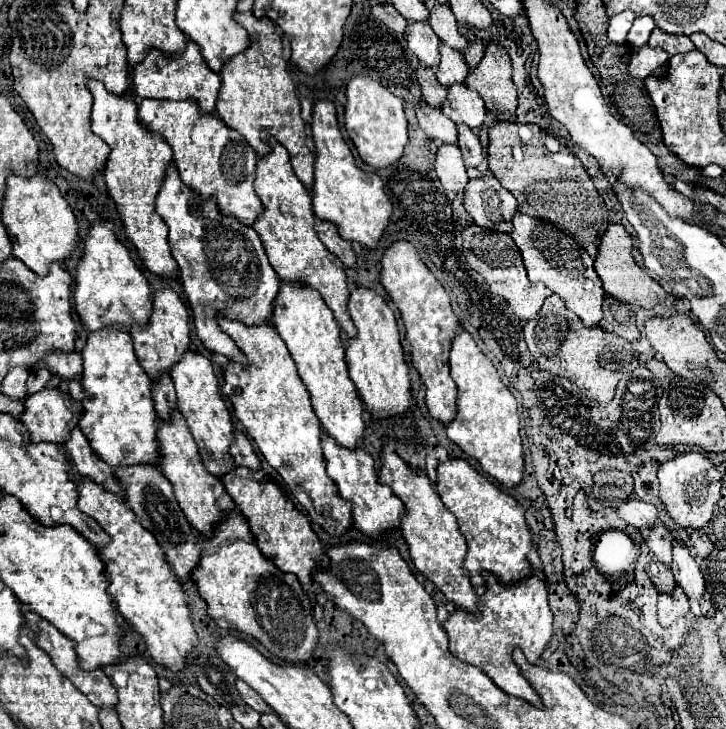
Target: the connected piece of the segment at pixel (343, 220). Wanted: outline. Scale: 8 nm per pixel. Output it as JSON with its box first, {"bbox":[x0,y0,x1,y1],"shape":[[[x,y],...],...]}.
{"bbox":[313,101,391,249],"shape":[[[317,101],[313,109],[313,141],[317,147],[315,155],[315,185],[313,185],[313,211],[321,221],[337,225],[339,235],[345,241],[359,243],[367,249],[375,249],[385,227],[391,219],[391,201],[383,193],[383,181],[375,173],[361,171],[343,135],[339,133],[339,123],[335,107],[329,101]]]}

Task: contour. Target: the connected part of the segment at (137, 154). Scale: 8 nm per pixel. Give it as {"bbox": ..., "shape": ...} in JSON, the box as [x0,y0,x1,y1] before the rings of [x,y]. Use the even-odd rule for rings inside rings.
{"bbox":[89,79,179,279],"shape":[[[89,79],[89,91],[95,99],[91,131],[111,147],[109,161],[105,165],[105,183],[123,221],[125,237],[135,245],[145,269],[163,279],[173,279],[179,275],[179,267],[171,257],[167,225],[155,211],[155,195],[165,181],[165,173],[173,161],[173,151],[159,135],[141,129],[137,119],[137,105],[133,103],[133,91],[125,95],[111,95],[103,83],[95,79]]]}

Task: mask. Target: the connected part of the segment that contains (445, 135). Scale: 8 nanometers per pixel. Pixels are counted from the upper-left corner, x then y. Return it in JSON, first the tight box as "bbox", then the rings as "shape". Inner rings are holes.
{"bbox":[415,103,457,143],"shape":[[[427,103],[415,105],[419,127],[435,141],[435,143],[457,143],[457,127],[455,123],[441,113],[437,107],[429,107]]]}

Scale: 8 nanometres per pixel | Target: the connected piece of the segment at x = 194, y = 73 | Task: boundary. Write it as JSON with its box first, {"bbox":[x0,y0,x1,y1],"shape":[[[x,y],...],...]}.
{"bbox":[133,43,221,113],"shape":[[[187,43],[187,49],[179,57],[167,57],[161,51],[149,51],[145,61],[133,69],[133,89],[137,97],[149,97],[149,99],[173,99],[173,101],[183,101],[183,99],[193,99],[199,105],[201,113],[213,113],[215,111],[215,101],[217,93],[221,87],[219,75],[215,75],[207,63],[203,61],[199,47],[195,43]]]}

